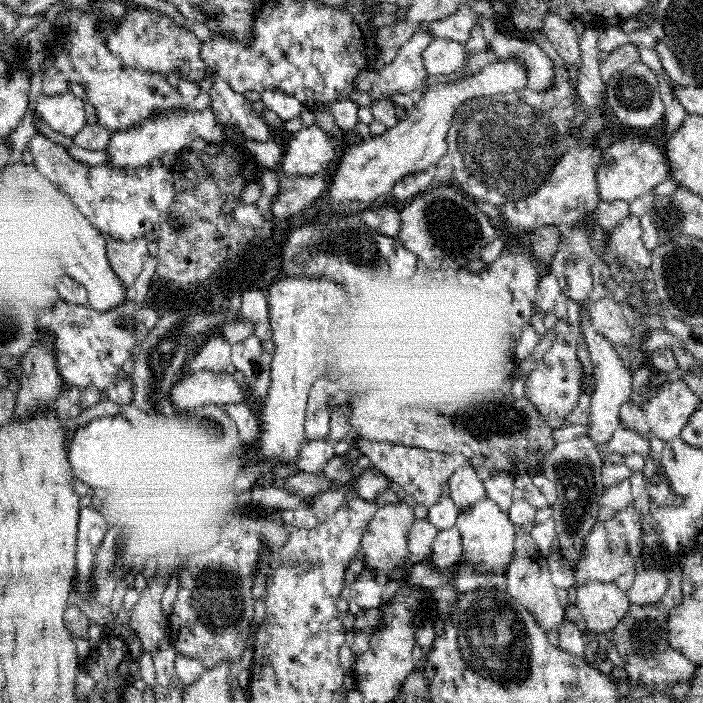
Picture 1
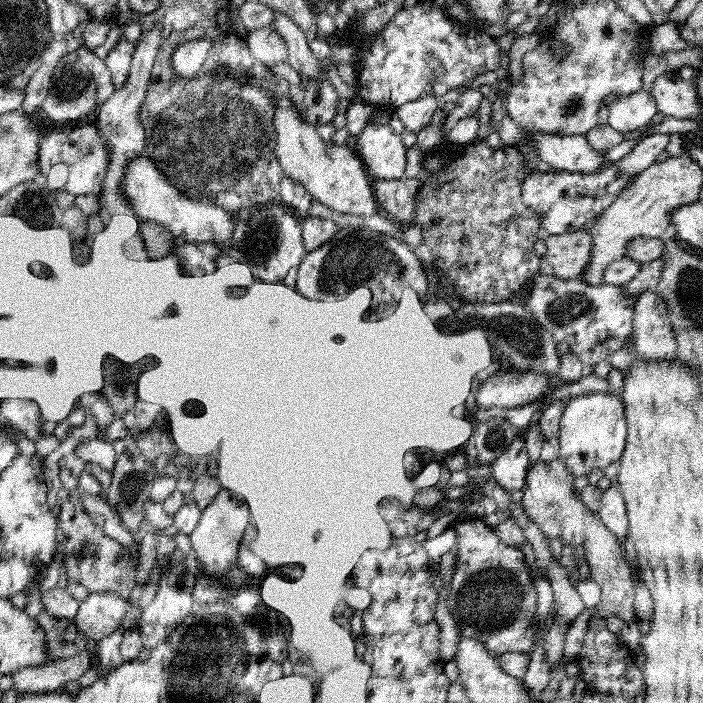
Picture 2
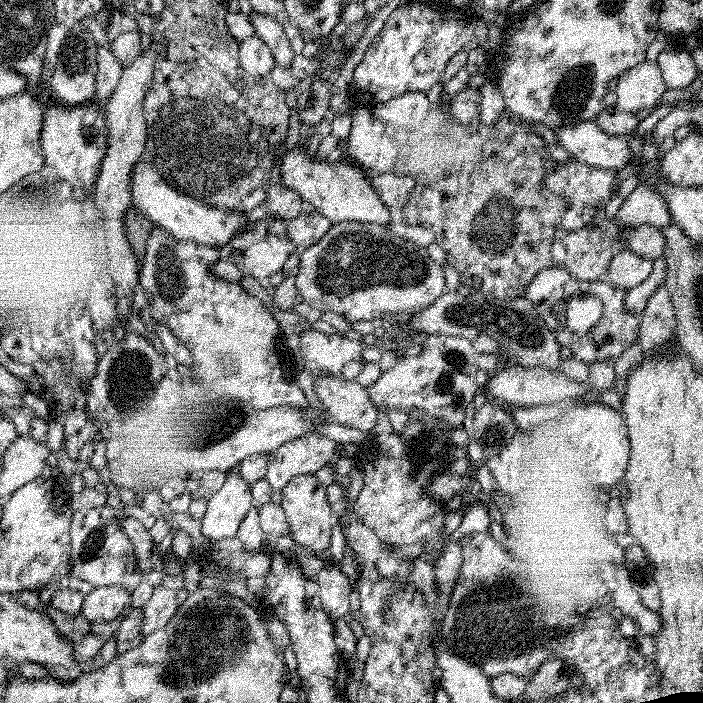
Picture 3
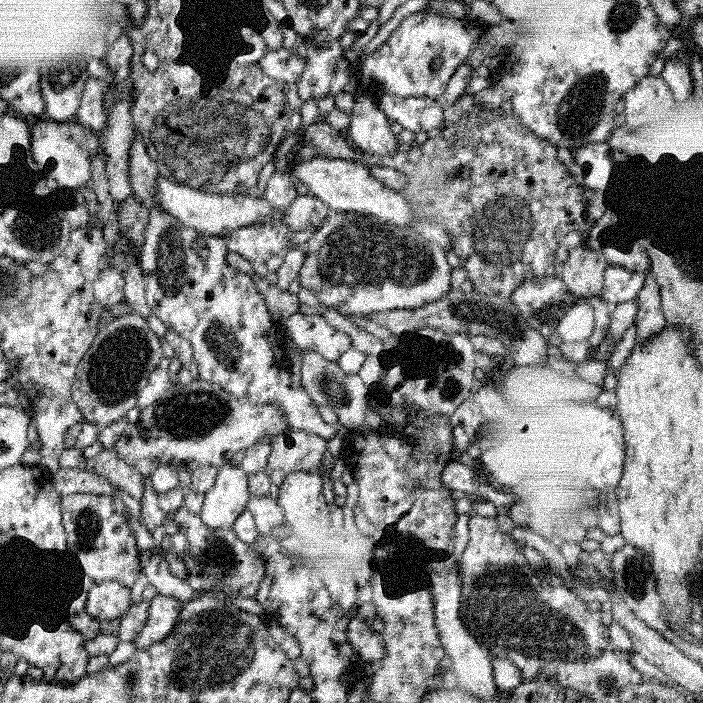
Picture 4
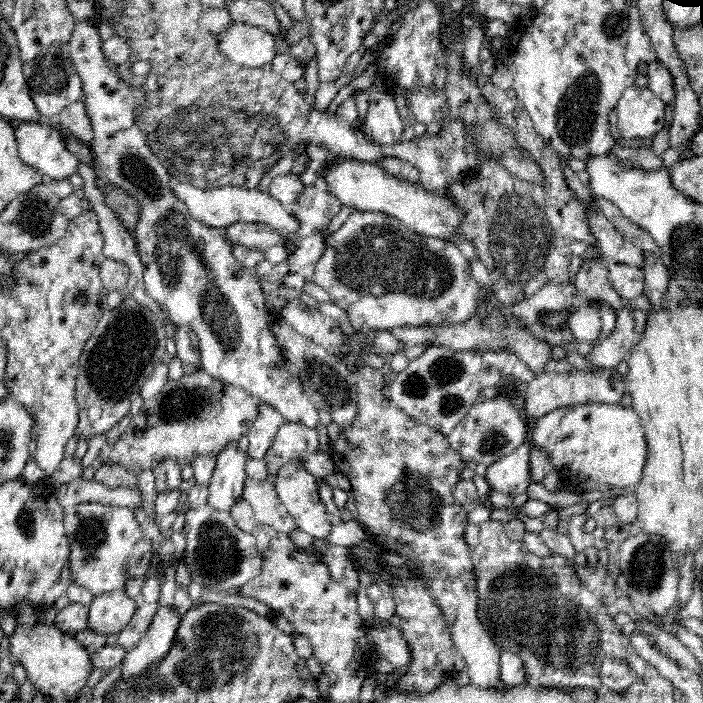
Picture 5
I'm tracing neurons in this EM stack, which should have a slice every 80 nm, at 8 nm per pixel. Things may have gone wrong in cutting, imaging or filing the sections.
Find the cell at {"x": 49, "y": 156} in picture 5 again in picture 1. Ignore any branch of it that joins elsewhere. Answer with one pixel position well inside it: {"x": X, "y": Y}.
{"x": 629, "y": 168}

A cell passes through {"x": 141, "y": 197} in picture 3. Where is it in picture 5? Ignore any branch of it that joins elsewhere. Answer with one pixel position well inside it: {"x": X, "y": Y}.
{"x": 226, "y": 206}

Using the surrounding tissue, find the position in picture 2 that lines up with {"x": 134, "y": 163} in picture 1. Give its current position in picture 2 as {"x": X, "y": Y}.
{"x": 557, "y": 162}

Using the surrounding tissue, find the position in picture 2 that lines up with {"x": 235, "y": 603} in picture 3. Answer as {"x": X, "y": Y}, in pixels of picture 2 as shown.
{"x": 236, "y": 626}

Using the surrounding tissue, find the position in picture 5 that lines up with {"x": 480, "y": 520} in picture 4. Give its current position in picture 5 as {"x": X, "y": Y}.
{"x": 486, "y": 530}

